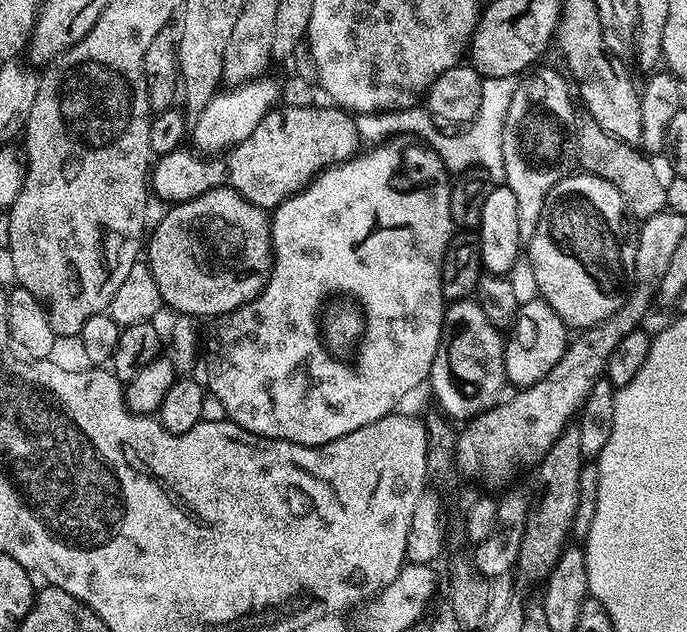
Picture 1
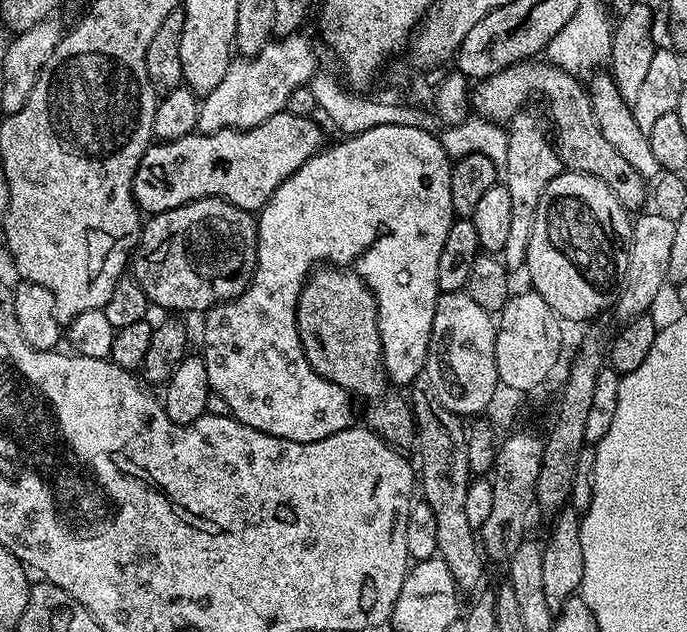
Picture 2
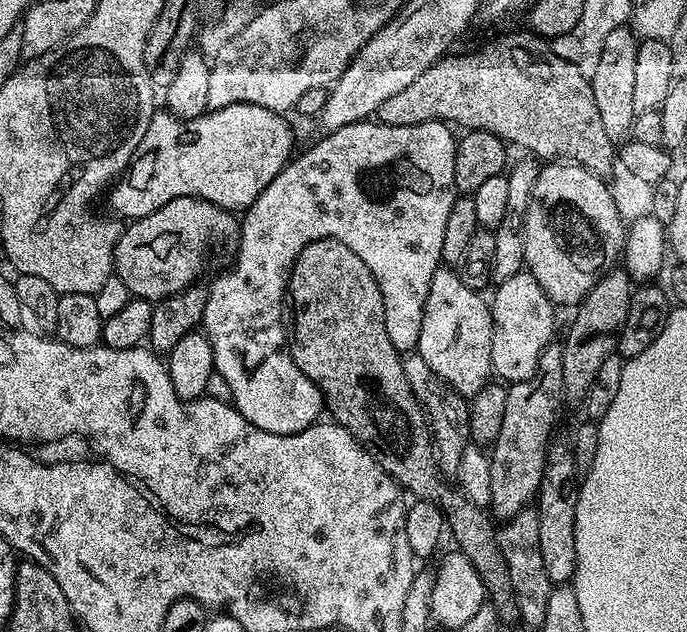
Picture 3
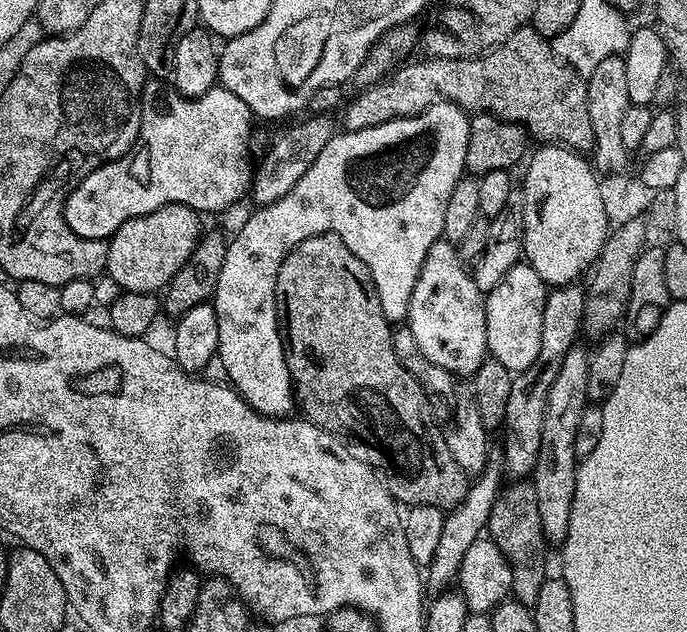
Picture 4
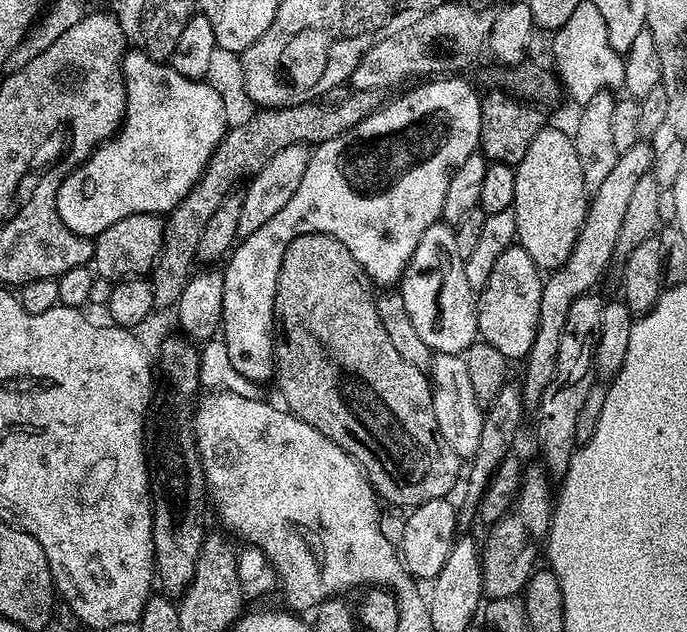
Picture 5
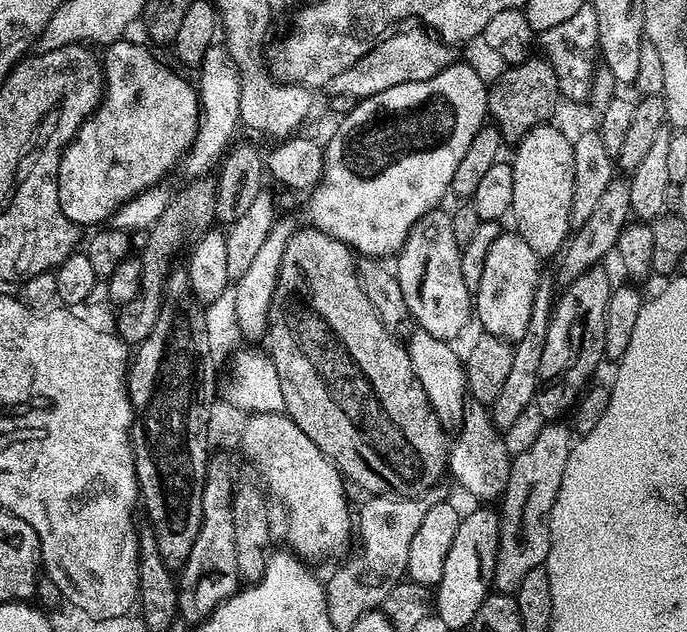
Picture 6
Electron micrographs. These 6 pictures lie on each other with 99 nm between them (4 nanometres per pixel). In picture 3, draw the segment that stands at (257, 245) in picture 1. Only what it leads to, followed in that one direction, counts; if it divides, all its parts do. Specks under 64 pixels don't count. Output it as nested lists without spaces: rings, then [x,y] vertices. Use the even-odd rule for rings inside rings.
[[[193,196],[174,198],[174,202],[154,210],[154,214],[131,221],[121,231],[116,243],[114,274],[125,283],[126,290],[135,299],[159,302],[186,290],[191,284],[203,281],[203,276],[211,277],[227,269],[235,260],[239,245],[240,220],[227,208],[219,208]]]

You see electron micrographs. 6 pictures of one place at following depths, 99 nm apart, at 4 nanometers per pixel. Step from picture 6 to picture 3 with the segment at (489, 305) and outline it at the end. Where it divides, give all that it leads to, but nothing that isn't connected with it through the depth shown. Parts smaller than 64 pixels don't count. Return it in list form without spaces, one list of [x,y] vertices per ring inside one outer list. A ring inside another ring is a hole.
[[[527,270],[514,274],[514,278],[499,281],[495,287],[496,293],[490,296],[492,309],[490,362],[493,373],[501,381],[517,384],[530,378],[530,374],[538,370],[538,358],[542,358],[542,350],[546,350],[546,346],[553,343],[557,309],[552,299],[542,290],[542,286],[538,286],[538,278],[534,278]]]

